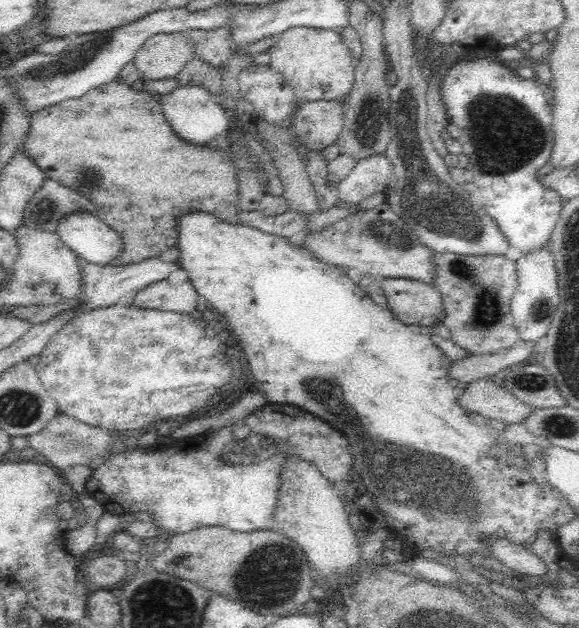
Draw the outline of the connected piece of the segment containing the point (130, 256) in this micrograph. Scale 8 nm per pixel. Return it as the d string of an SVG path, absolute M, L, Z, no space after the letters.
M117 79L89 90L80 98L59 103L32 114L23 151L48 178L88 197L96 205L97 217L120 235L123 252L112 264L136 263L167 252L177 243L176 218L192 210L210 212L230 224L241 224L237 217L239 180L237 168L232 166L233 154L227 148L226 152L218 152L209 144L190 146L180 140L164 120L160 101L151 93L136 91Z

